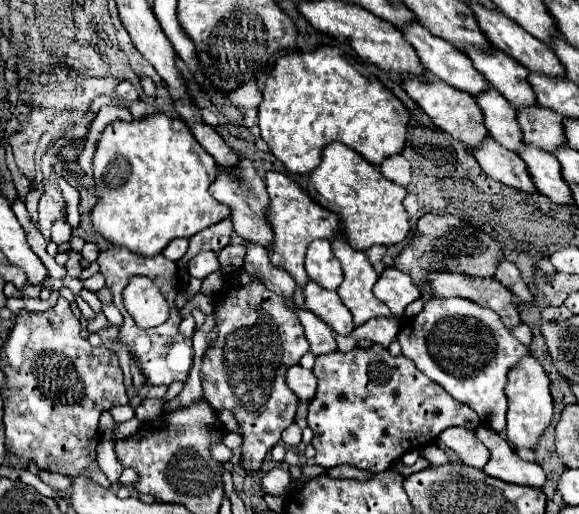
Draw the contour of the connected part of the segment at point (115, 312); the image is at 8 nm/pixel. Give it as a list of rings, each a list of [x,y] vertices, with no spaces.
[[[103,304],[102,313],[106,316],[111,325],[120,328],[123,322],[123,318],[119,310],[116,308],[116,306],[114,306],[114,304]]]

